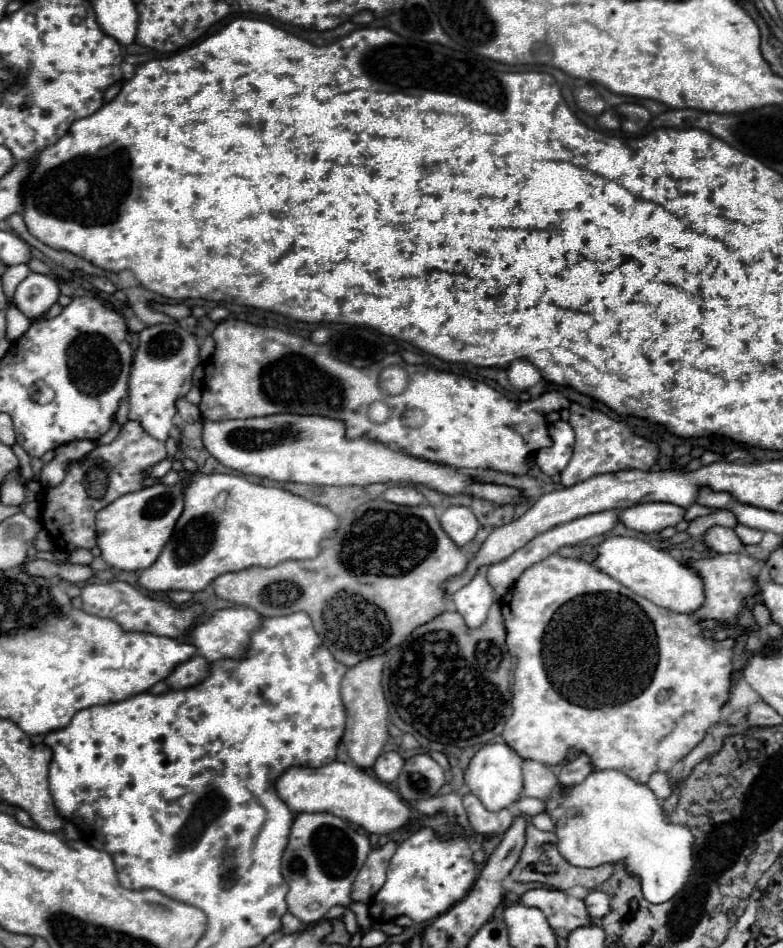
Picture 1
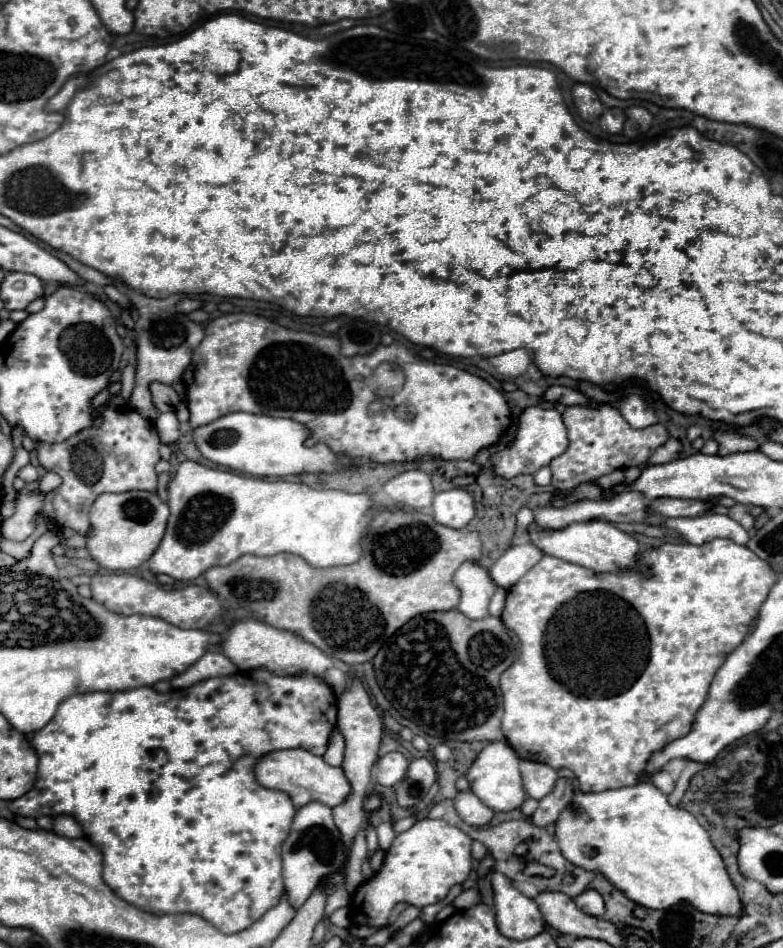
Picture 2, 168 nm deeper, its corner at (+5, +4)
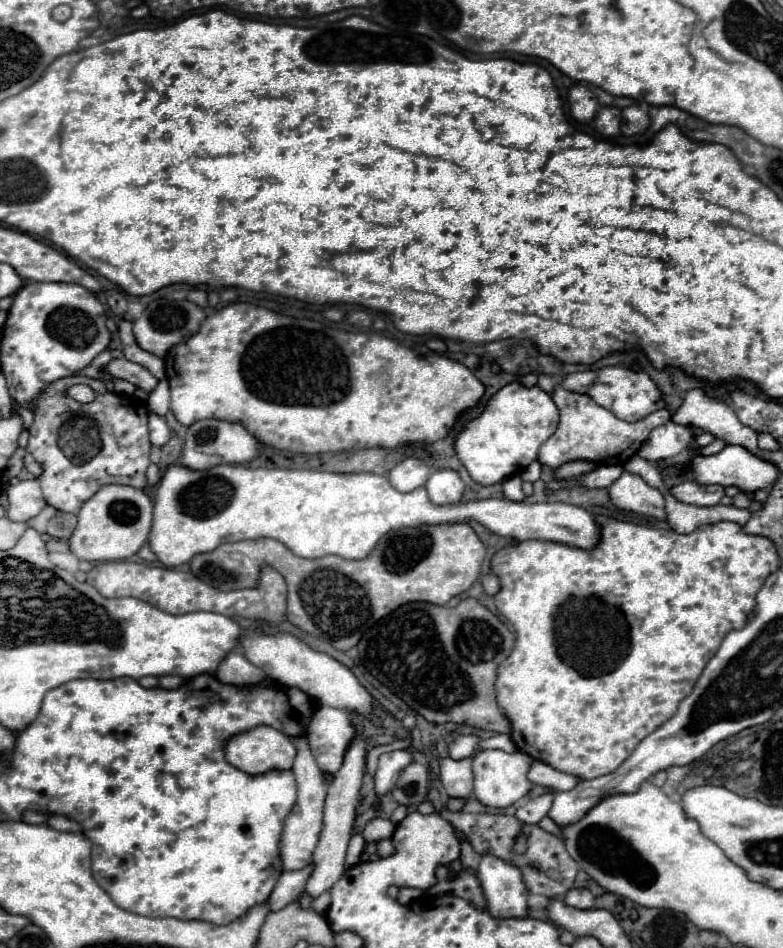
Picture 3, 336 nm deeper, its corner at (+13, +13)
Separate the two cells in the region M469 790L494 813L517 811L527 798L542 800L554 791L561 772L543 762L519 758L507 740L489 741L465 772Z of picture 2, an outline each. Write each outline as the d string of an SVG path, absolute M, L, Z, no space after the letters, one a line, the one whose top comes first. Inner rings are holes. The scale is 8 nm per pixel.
M507 740L489 741L478 753L469 770L465 772L469 790L474 792L494 813L519 810L522 803L529 798L520 773L520 760L521 758Z
M521 759L519 767L528 797L535 798L536 801L549 796L561 776L561 772L543 762Z

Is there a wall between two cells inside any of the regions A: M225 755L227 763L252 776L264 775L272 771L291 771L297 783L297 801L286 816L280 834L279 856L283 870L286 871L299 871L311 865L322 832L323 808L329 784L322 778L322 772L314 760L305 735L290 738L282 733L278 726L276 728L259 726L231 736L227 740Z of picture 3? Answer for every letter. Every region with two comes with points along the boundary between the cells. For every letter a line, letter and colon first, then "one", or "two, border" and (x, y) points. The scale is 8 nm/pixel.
A: two, border (291, 738), (291, 742), (297, 750), (291, 770)

